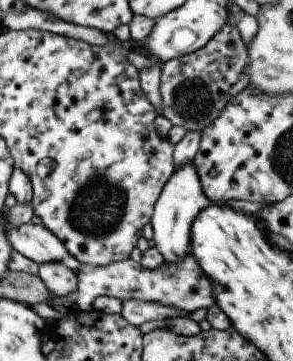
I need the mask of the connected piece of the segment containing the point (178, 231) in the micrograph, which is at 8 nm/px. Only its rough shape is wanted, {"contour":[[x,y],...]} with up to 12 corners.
{"contour":[[192,162],[178,167],[151,217],[166,263],[188,255],[198,213],[212,205]]}

